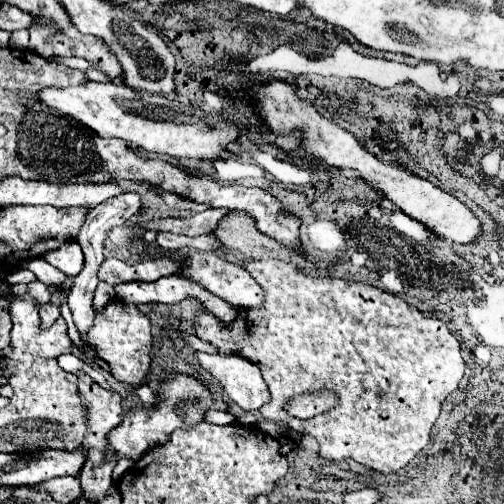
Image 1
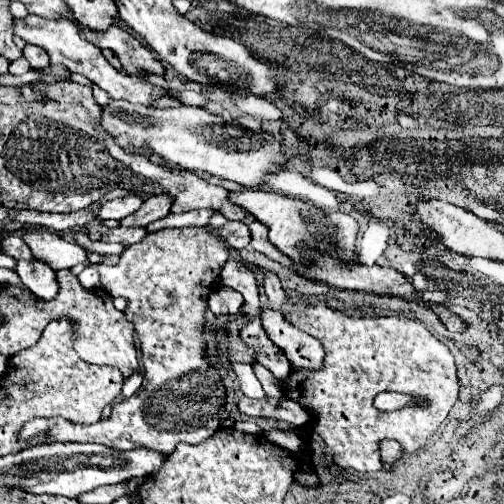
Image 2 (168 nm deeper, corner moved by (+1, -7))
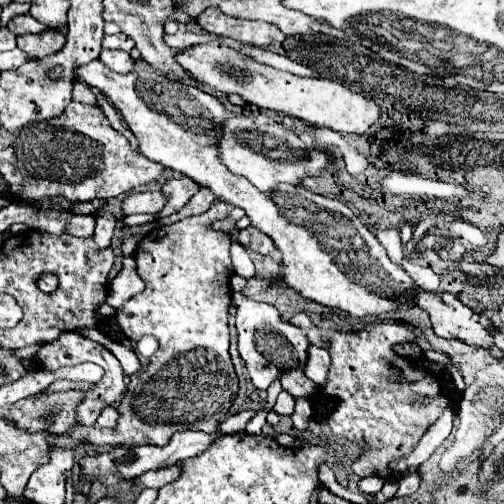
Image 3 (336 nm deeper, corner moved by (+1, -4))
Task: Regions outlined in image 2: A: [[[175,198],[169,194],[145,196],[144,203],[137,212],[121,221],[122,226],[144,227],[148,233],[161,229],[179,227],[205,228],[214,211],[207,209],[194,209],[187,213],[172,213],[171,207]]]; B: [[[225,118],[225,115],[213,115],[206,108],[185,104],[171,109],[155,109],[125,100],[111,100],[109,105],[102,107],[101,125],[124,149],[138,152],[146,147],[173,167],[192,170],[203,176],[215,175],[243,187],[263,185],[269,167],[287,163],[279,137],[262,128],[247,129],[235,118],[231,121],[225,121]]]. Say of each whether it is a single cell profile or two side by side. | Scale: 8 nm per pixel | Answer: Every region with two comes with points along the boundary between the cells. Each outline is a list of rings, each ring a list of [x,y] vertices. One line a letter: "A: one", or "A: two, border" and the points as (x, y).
A: two, border (169, 211), (165, 216), (154, 220), (145, 228)
B: one

